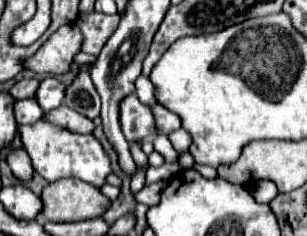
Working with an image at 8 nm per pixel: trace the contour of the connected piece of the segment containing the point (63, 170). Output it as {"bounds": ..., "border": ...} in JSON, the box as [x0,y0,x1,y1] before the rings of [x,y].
{"bounds":[19,120,111,188],"border":[[[39,120],[31,126],[19,126],[19,134],[21,140],[25,136],[25,150],[33,162],[33,168],[47,182],[55,182],[61,178],[79,178],[101,188],[105,184],[105,176],[111,172],[107,154],[103,152],[99,140],[91,134],[73,134],[63,128],[49,126],[45,120]]]}

